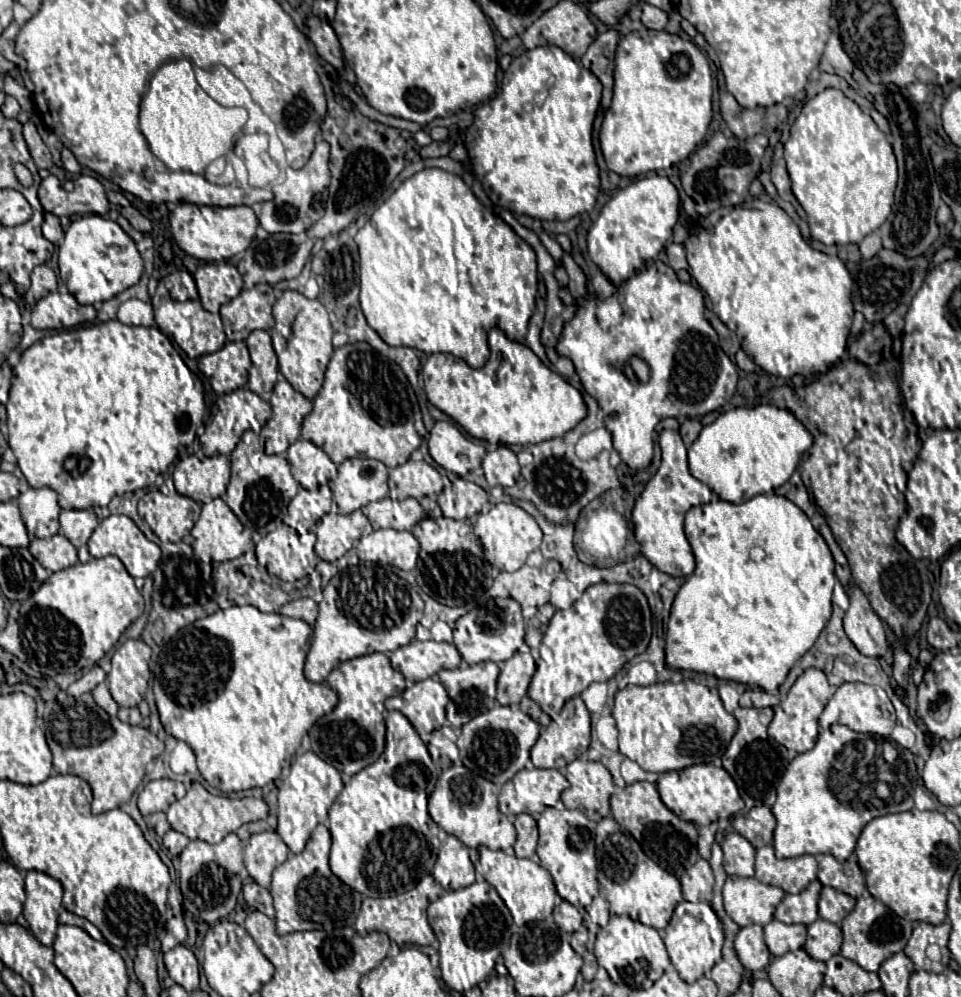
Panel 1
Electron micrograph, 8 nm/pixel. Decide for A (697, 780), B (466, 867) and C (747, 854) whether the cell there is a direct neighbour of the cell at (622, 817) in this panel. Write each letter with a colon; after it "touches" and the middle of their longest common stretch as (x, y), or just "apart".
A: touches (672, 810)
B: apart
C: apart

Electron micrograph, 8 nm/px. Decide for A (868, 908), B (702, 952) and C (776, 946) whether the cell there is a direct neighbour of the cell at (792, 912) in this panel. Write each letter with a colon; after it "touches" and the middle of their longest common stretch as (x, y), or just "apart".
A: apart
B: apart
C: touches (790, 923)

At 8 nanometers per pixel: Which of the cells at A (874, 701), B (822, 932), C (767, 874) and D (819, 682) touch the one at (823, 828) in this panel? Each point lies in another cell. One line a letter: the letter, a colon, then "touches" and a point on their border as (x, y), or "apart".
A: touches (850, 729)
B: apart
C: touches (791, 857)
D: touches (808, 750)

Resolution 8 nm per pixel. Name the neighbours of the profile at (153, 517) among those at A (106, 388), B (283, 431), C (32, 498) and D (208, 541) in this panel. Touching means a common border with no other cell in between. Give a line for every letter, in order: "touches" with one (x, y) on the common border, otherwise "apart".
A: touches (137, 506)
B: apart
C: apart
D: touches (198, 516)

